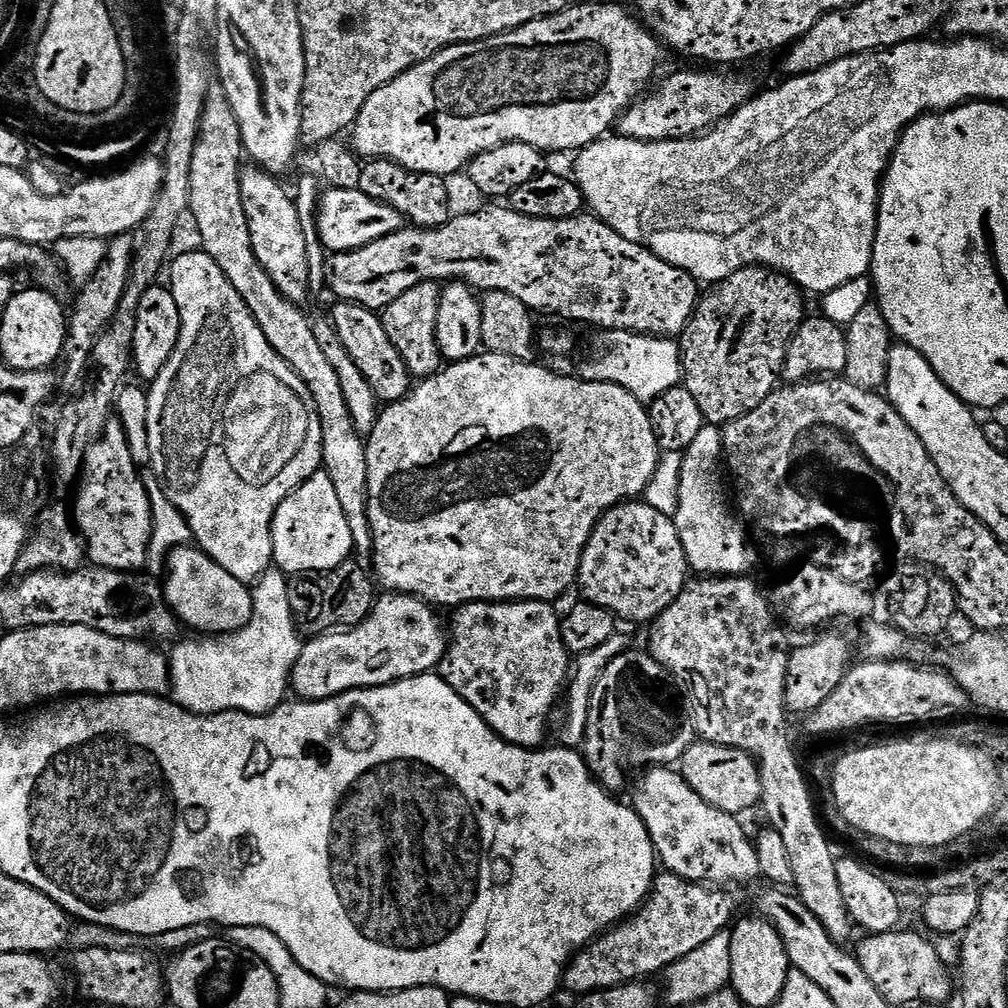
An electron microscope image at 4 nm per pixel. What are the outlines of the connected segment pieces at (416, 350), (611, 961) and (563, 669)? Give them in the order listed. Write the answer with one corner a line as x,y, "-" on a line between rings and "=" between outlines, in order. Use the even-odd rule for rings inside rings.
435,283
419,284
394,298
382,311
382,319
387,337
393,342
398,354
408,367
412,378
432,376
441,371
442,357
436,344
436,323
441,289
=
659,873
655,877
654,887
649,892
648,899
640,906
637,913
597,937
595,942
587,947
587,956
582,960
575,961
575,964
577,963
576,972
572,973
571,971
568,976
569,981
576,982
572,986
573,990
578,992
577,994
585,994
619,986
629,981
648,978
650,977
648,975
656,972
657,974
661,973
672,963
684,958
733,923
736,902
726,892
728,891
705,888
703,885
691,883
672,873
=
543,600
473,602
463,605
457,611
460,613
452,628
450,624
454,639
450,644
450,663
447,668
456,679
451,691
461,696
501,738
509,744
517,744
519,748
536,750
545,743
544,715
548,712
548,704
554,703
560,694
562,696
562,689
570,676
570,658
559,641
561,617
556,616
552,608
555,607

